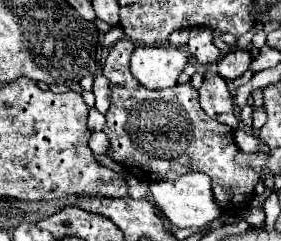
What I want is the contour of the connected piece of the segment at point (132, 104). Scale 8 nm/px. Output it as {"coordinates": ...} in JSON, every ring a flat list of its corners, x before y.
{"coordinates":[[129,38,119,40,103,66,103,76,111,82,111,106,105,112,103,132,109,138,109,158,123,166,123,170,145,180,173,180,187,172,203,172,211,178,215,202,223,214,245,212,255,196,257,174,251,168,235,164,237,144,233,130,217,120,211,120,199,106,199,92,191,84,177,84,173,88,155,92,135,82,129,70,129,58,135,44]]}

